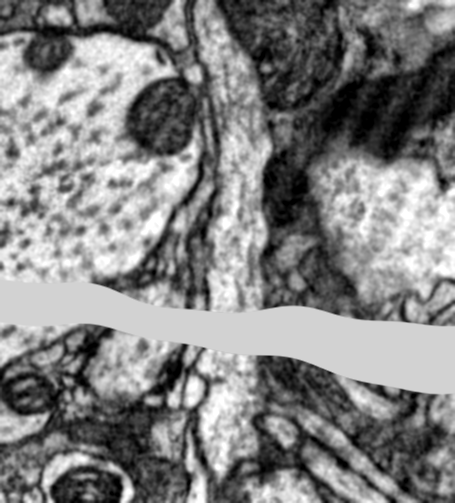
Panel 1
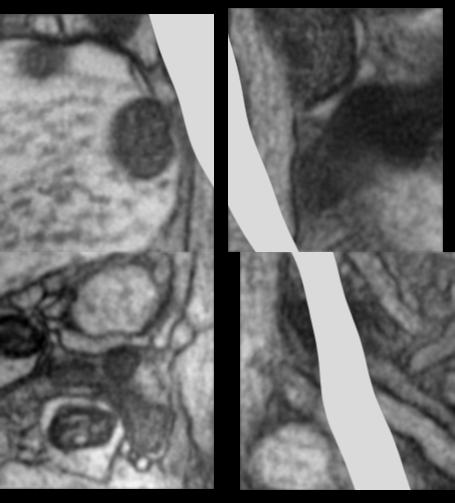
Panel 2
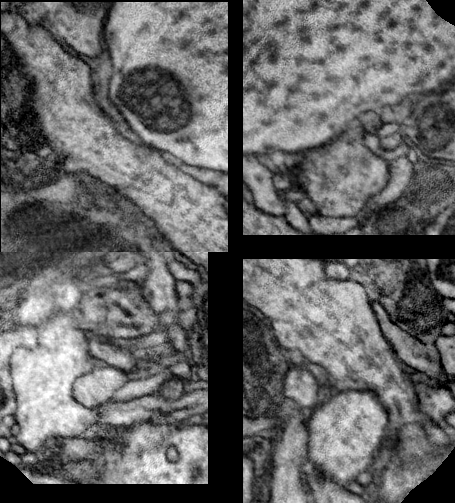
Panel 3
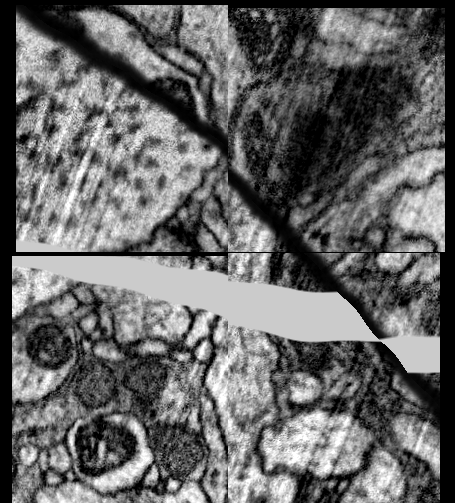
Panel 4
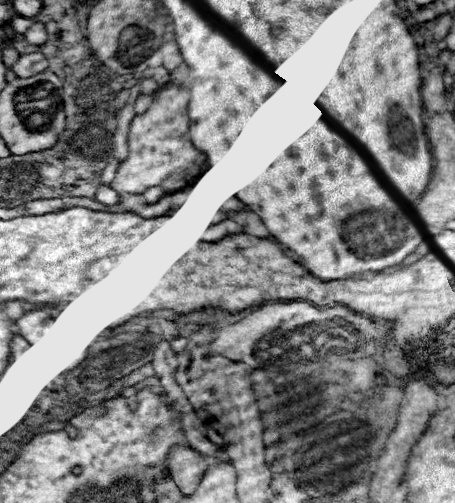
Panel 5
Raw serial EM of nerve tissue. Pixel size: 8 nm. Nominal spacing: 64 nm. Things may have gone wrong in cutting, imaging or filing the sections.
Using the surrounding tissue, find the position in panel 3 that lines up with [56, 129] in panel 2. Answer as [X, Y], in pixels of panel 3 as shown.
[217, 20]

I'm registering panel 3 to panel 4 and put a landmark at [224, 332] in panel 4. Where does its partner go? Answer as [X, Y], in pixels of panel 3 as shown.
[313, 274]

